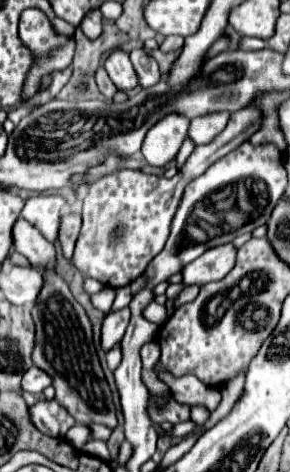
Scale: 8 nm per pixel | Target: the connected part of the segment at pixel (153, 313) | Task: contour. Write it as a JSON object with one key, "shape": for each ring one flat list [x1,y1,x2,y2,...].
{"shape":[[156,301,149,304,149,310,147,310,148,321,157,325,163,324,167,317,167,310,165,305,160,305]]}

